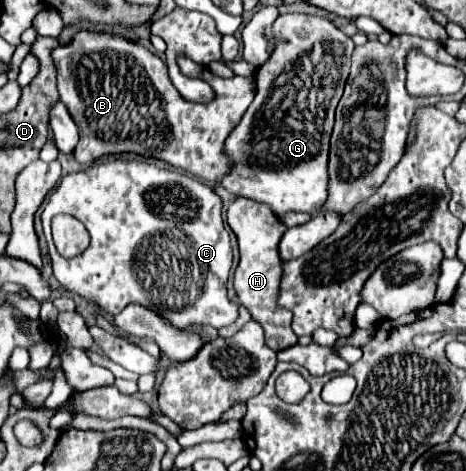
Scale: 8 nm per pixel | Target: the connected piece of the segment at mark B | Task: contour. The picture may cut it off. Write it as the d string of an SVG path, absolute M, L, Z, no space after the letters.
M92 31L76 33L72 43L58 47L52 57L58 71L60 101L66 105L70 117L80 129L80 141L74 149L74 157L78 163L90 165L92 161L104 155L136 153L142 157L166 161L168 165L184 169L204 181L220 183L222 177L230 173L232 165L228 155L224 153L224 141L240 123L240 117L254 99L254 77L220 79L210 75L208 69L204 69L204 81L212 83L212 89L216 91L216 103L190 103L172 85L166 71L166 63L160 57L152 55L140 43L124 41L124 37L120 35Z

